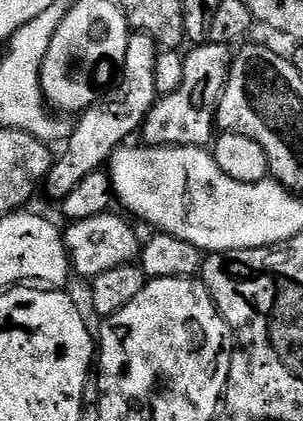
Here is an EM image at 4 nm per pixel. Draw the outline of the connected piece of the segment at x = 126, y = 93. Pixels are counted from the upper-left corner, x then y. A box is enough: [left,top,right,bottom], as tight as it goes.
[44,33,160,200]

